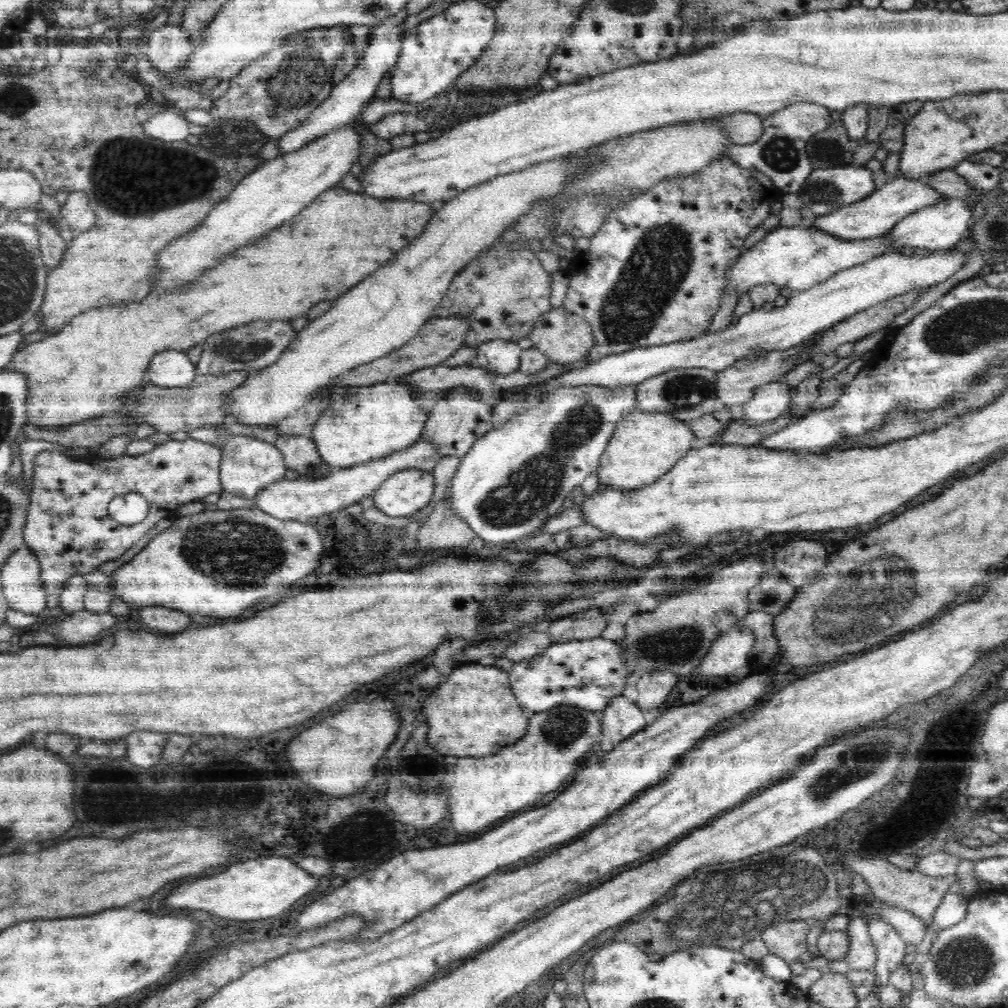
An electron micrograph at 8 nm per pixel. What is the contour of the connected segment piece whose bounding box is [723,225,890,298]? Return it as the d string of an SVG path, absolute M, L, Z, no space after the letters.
M813 225L809 228L775 228L727 266L723 290L726 290L726 294L735 294L737 298L760 284L788 287L794 292L808 290L836 274L836 271L890 252L888 248L890 243L881 235L862 240L844 240L816 230Z

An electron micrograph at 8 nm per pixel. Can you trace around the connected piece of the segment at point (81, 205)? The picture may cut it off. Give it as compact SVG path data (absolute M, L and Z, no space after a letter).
M70 191L66 202L61 205L60 210L56 213L56 217L74 233L87 231L97 221L87 196L82 191Z

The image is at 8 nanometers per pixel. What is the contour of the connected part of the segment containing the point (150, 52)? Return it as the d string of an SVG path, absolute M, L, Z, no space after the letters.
M163 25L148 36L148 42L141 43L150 65L162 74L179 69L193 49L193 36L186 35L184 29L177 26Z

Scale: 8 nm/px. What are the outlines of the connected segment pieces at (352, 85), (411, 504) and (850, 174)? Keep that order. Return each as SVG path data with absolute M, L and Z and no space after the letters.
M401 8L396 14L384 19L381 24L374 26L371 42L366 46L362 58L357 60L354 70L342 82L329 88L330 94L328 98L311 112L311 116L304 123L300 123L298 127L287 132L275 142L278 146L278 156L294 152L294 150L300 150L302 146L310 144L312 140L316 140L320 136L326 136L332 130L338 130L338 128L342 128L342 126L352 123L358 118L364 103L374 96L376 87L382 80L384 73L388 72L388 70L390 71L398 60L399 52L404 42L404 34L406 34L406 29L402 29L402 26L404 26L404 19L408 15L408 11L405 8Z
M398 470L392 476L388 476L382 486L375 490L370 496L374 501L374 507L380 510L384 516L384 520L393 520L402 522L416 514L418 511L425 511L425 507L429 504L434 492L434 476L432 472L425 470Z
M850 164L842 167L813 169L797 195L814 214L825 215L838 210L843 204L852 204L863 199L866 195L872 194L877 187L873 172L865 166Z

